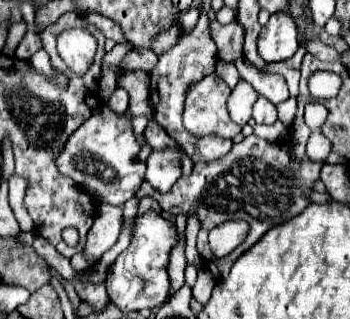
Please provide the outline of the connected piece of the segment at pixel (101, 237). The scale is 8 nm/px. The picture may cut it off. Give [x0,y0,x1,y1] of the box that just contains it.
[71,204,123,272]

